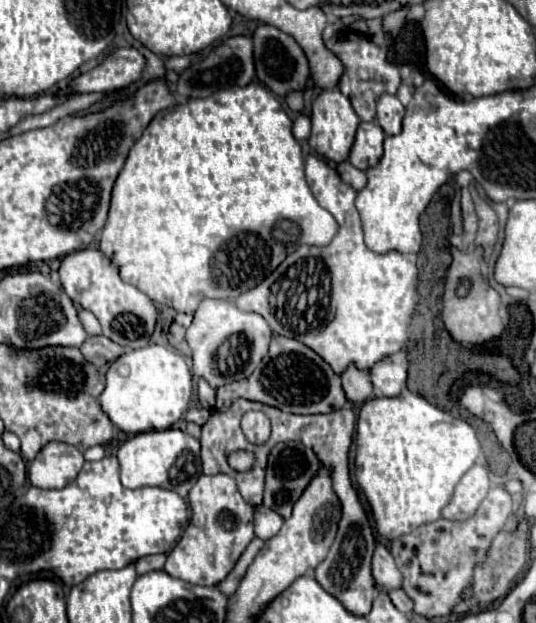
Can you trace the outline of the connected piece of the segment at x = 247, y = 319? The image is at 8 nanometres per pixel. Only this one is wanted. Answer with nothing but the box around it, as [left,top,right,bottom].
[187,300,273,388]

